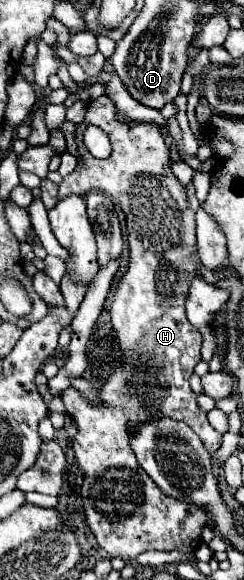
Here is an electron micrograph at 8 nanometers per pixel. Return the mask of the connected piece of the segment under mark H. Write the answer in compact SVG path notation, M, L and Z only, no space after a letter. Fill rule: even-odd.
M107 95L87 105L83 123L75 129L79 163L75 171L61 181L59 199L67 195L87 195L89 191L101 191L113 197L125 213L129 241L129 267L117 285L109 309L117 341L123 349L123 363L101 387L105 407L89 407L81 393L71 387L61 393L65 411L77 423L73 451L85 475L81 497L87 525L101 549L126 562L149 549L193 553L201 543L199 537L207 523L207 513L197 505L161 493L153 479L137 465L129 447L129 433L137 421L173 417L193 427L209 453L215 453L223 439L223 435L209 425L205 411L197 407L195 393L189 387L193 367L201 361L203 341L201 333L185 317L185 297L191 277L197 271L193 263L195 213L189 209L185 189L169 167L171 151L165 145L159 125L121 123L117 119L117 107ZM87 125L97 125L109 135L113 147L109 159L99 161L85 149L83 131Z

